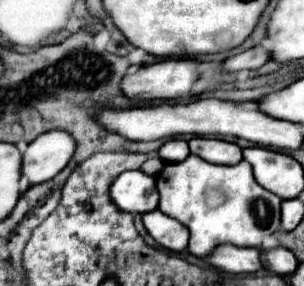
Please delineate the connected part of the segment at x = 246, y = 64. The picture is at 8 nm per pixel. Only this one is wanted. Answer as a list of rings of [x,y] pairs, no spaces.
[[[257,45],[257,47],[251,47],[251,49],[235,55],[235,57],[229,57],[229,59],[223,63],[223,69],[225,69],[225,71],[259,69],[259,67],[263,67],[267,61],[269,61],[269,49]]]

